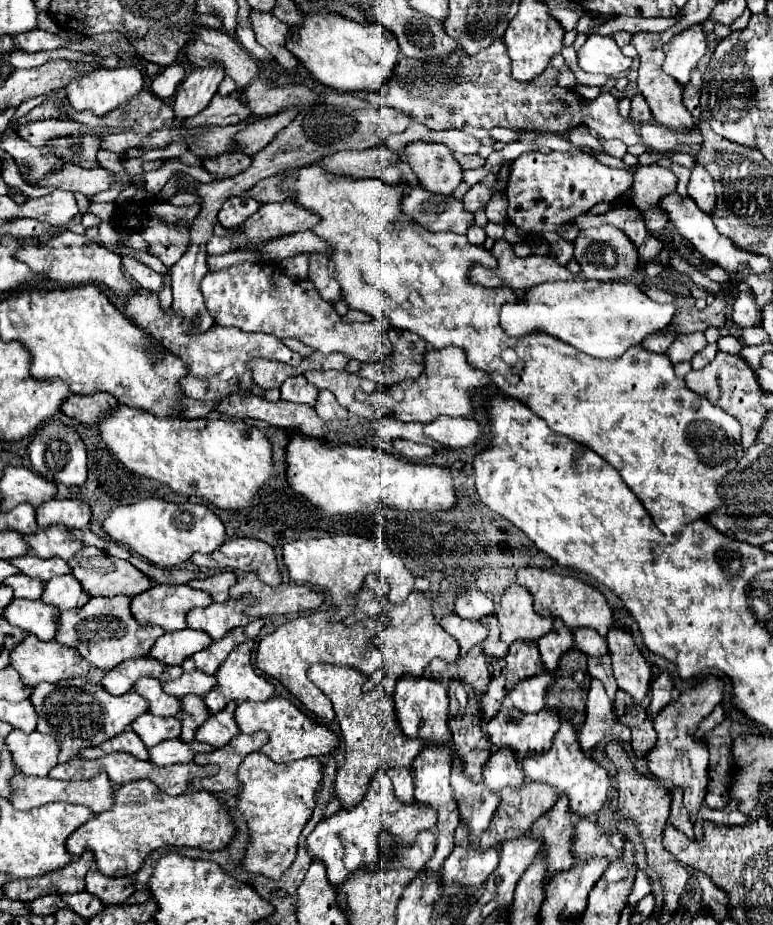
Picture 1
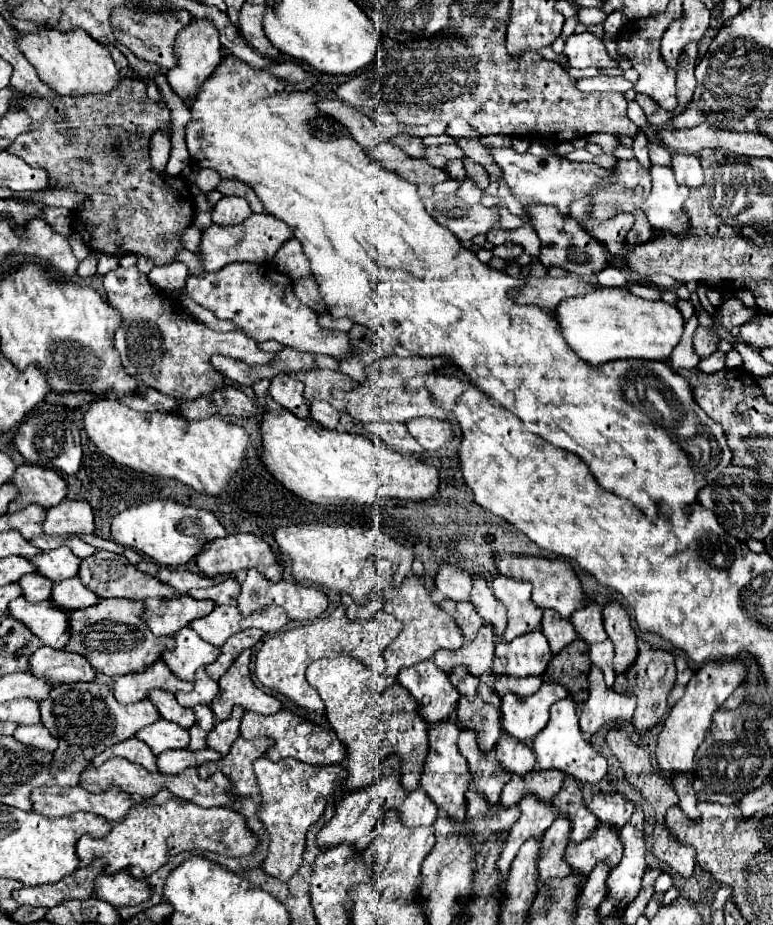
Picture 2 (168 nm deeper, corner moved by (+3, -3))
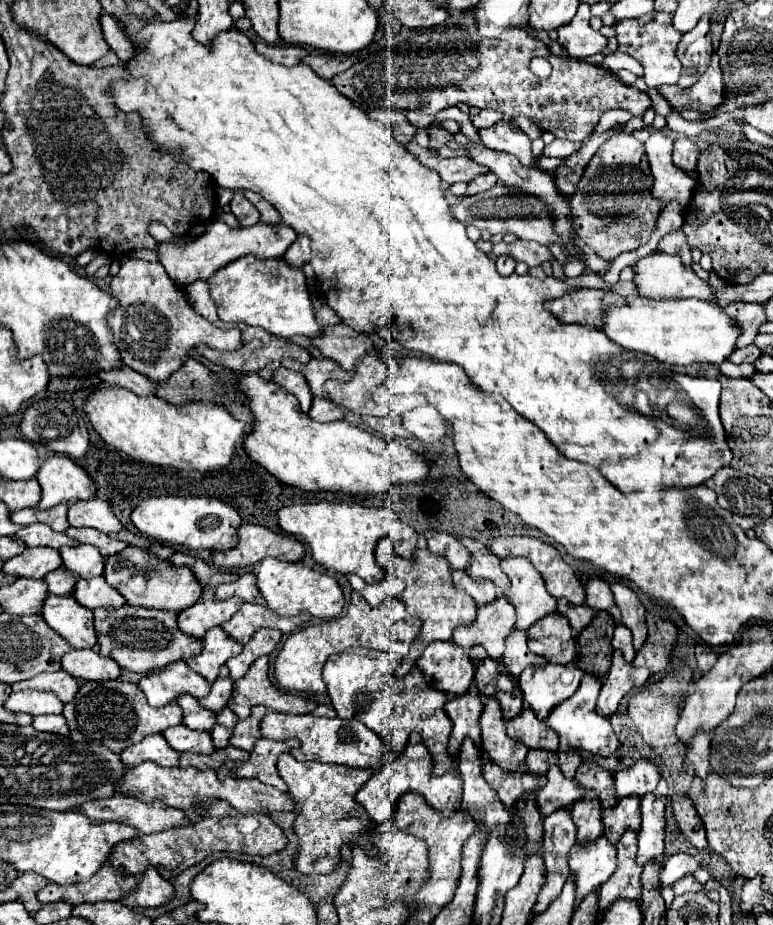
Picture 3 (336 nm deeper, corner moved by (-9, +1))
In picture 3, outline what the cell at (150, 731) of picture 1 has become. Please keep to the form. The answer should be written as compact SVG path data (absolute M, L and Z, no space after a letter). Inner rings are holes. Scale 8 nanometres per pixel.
M185 725L165 729L163 737L179 753L205 753L205 755L211 755L215 751L215 745L213 745L211 735L207 731L193 731Z

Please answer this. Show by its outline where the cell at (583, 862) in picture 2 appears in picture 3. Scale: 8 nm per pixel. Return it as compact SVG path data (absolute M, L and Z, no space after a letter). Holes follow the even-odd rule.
M623 797L611 809L603 809L605 821L605 837L615 845L627 827L639 829L641 813L639 813L639 797Z

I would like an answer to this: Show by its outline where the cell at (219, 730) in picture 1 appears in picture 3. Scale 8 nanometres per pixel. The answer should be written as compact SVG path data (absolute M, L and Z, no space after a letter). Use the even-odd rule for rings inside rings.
M259 705L259 707L253 707L253 713L251 717L239 721L233 729L233 735L231 735L231 745L233 747L239 747L243 751L253 751L255 747L255 741L261 737L261 731L259 731L259 723L261 719L267 715L267 707Z

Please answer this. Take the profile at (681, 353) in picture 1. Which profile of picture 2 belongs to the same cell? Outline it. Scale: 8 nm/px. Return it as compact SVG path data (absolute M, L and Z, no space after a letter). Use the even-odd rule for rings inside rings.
M697 327L695 337L693 337L693 349L695 349L695 353L699 353L699 357L711 355L717 349L717 343L719 343L717 335L705 331L703 327Z

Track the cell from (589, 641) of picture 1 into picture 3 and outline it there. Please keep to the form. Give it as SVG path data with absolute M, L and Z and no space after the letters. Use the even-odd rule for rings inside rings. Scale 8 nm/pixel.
M597 575L589 577L587 585L585 585L585 603L589 607L593 607L595 611L607 611L615 617L615 623L619 623L619 609L613 601L613 593L609 589L609 583Z

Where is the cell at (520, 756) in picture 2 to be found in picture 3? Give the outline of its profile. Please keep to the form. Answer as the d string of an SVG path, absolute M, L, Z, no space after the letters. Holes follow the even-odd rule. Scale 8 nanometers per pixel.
M523 707L523 711L507 721L507 733L515 737L517 741L523 741L529 749L547 749L557 751L559 747L559 735L551 731L551 727L545 721L539 721L535 713L529 707Z

